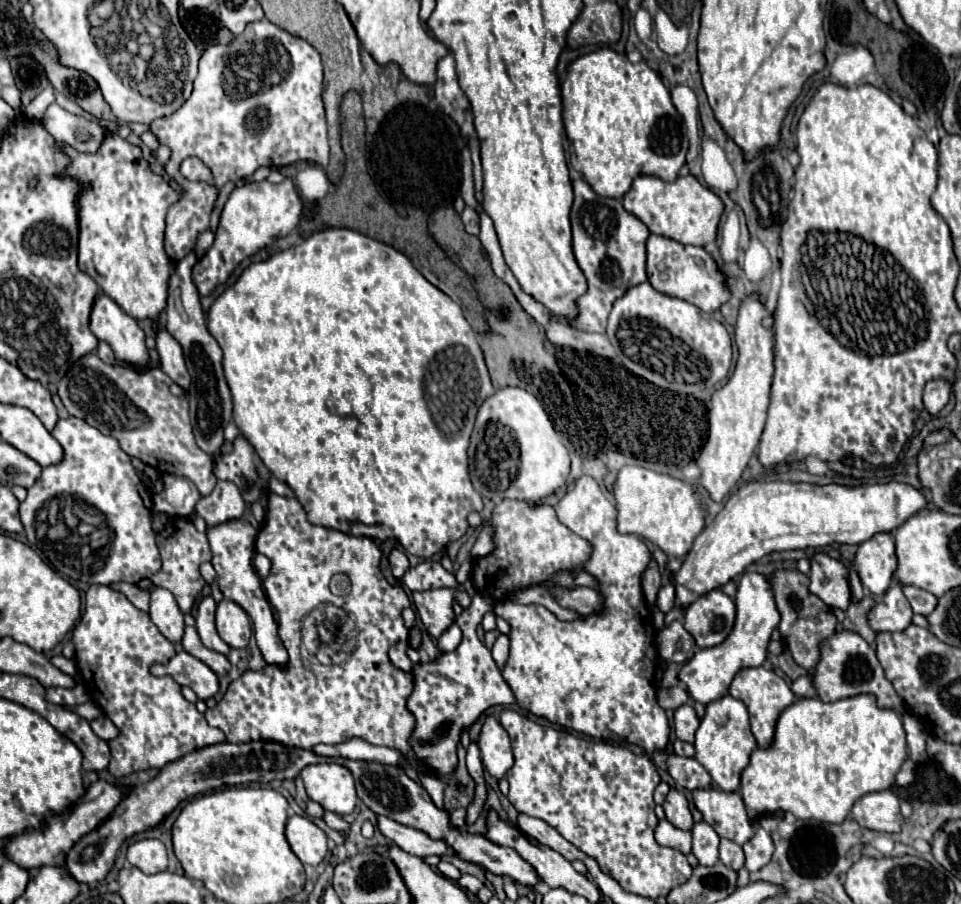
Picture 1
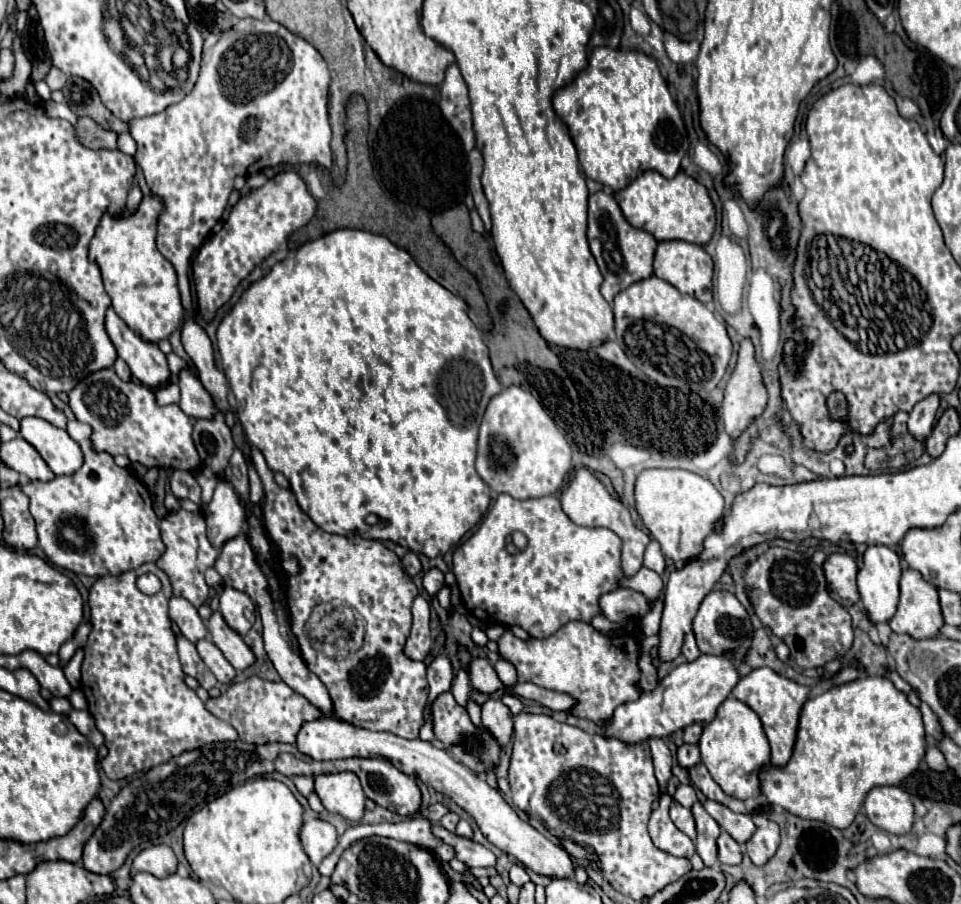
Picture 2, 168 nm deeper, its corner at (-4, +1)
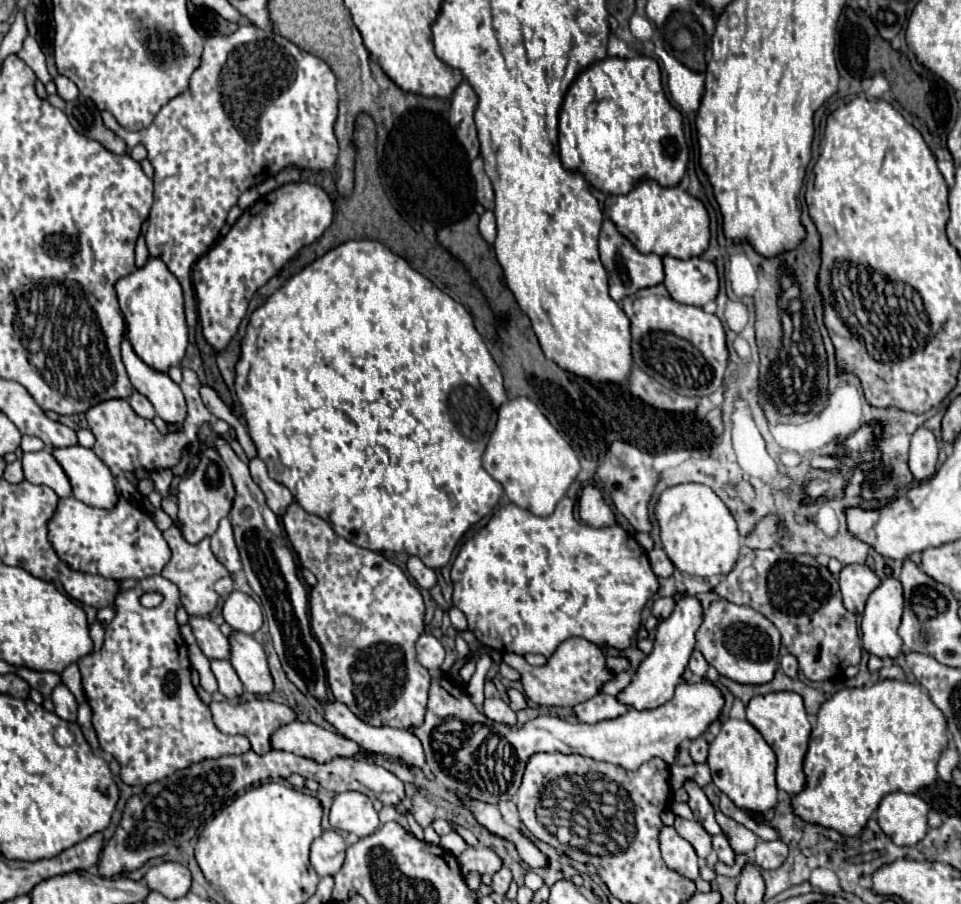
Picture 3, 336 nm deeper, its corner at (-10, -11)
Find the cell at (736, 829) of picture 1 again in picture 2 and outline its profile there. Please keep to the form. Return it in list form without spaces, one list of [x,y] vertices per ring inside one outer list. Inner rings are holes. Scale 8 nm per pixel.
[[[706,799],[702,805],[720,825],[720,829],[730,833],[738,843],[746,843],[752,837],[752,833],[756,831],[752,817],[746,813],[734,813],[726,805],[720,805],[718,801],[712,801],[712,799]]]

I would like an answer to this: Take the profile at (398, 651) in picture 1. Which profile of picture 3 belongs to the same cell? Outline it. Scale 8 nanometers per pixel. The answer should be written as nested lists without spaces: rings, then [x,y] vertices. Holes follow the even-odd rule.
[[[430,633],[420,635],[420,639],[416,643],[416,651],[418,651],[420,665],[424,665],[430,673],[440,669],[440,665],[444,661],[444,647],[434,635],[430,635]]]

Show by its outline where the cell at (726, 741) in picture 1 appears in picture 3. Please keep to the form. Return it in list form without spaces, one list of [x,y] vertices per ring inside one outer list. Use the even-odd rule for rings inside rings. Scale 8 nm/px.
[[[728,719],[722,723],[720,733],[710,743],[708,767],[712,771],[712,783],[730,797],[730,801],[748,811],[768,811],[778,803],[776,789],[776,755],[766,745],[764,737],[748,721]]]

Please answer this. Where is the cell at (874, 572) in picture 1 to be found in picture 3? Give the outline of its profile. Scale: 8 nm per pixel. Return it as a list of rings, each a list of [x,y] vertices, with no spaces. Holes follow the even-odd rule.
[[[886,569],[886,577],[882,579],[880,587],[870,593],[866,609],[862,613],[862,623],[860,623],[862,647],[870,655],[876,655],[880,659],[890,659],[890,661],[898,659],[902,655],[902,639],[898,635],[900,619],[902,619],[902,585],[898,579],[890,575],[890,569]]]

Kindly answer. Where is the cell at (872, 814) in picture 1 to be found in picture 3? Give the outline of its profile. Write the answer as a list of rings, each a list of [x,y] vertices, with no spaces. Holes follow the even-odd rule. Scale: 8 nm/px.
[[[890,793],[878,807],[878,823],[896,845],[916,845],[928,831],[928,803],[912,793]]]

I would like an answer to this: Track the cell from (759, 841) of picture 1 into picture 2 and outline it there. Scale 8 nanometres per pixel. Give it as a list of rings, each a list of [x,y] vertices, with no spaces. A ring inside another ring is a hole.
[[[770,821],[766,827],[756,829],[756,833],[746,841],[746,855],[754,865],[762,867],[772,859],[772,855],[778,849],[778,843],[780,843],[778,825]]]

